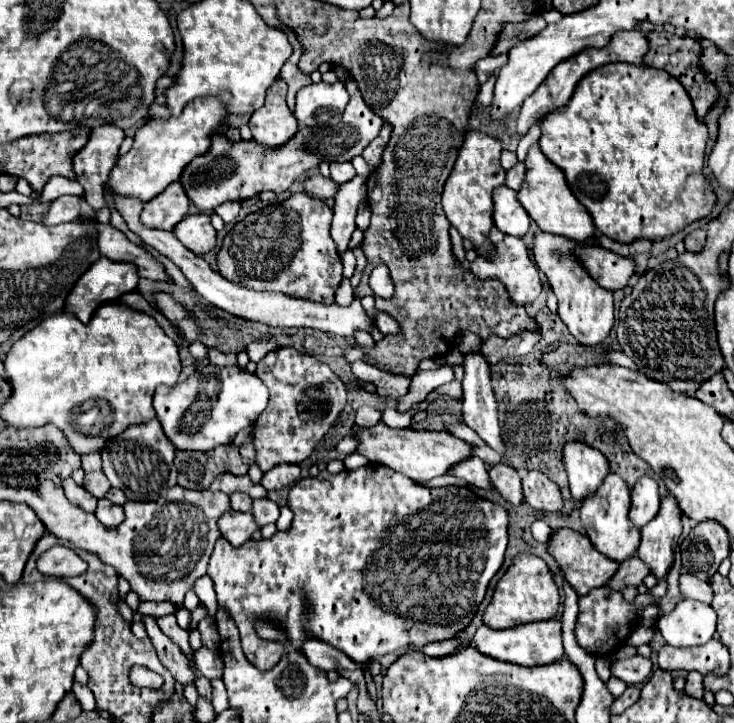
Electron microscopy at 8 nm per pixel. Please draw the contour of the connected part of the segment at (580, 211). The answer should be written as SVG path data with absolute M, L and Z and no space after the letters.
M533 144L529 148L525 166L527 166L527 174L525 174L525 182L519 190L519 202L523 204L527 214L537 222L537 226L543 232L567 236L569 240L575 240L575 244L581 244L581 246L595 240L597 228L591 220L591 214L585 210L585 206L569 190L569 186L565 182L565 174L541 154L537 144Z

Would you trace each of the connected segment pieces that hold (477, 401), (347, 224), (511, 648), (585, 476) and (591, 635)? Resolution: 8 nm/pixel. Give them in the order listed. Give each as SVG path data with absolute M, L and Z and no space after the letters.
M483 352L463 356L463 420L473 428L493 450L503 452L497 422L497 402L489 382L489 362Z
M355 174L347 184L339 186L339 192L335 194L335 206L333 206L333 224L331 224L331 238L335 240L337 250L343 254L349 248L351 234L355 232L355 214L357 206L365 200L367 186L365 178Z
M545 620L545 622L535 622L535 624L521 624L509 630L491 630L485 624L475 632L473 638L475 646L479 652L499 658L505 662L513 662L519 666L541 666L541 664L551 664L563 658L563 646L561 646L561 622L559 620Z
M581 442L565 444L563 464L569 474L569 488L577 506L581 506L583 500L591 492L595 492L605 476L611 472L607 458L599 450L589 448Z
M605 586L593 588L587 596L579 598L579 616L577 616L577 624L575 624L577 644L593 656L613 652L619 644L623 644L627 640L631 630L637 626L637 610L651 602L653 602L653 598L649 598L647 594L641 594L635 598L633 604L629 604L623 600L621 592L609 590Z

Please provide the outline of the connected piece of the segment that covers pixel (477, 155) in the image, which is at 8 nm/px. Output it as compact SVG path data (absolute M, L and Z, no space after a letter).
M469 132L467 140L463 142L455 168L451 176L447 178L445 190L443 190L443 210L447 214L447 220L453 228L461 234L461 238L471 240L475 246L475 252L479 256L493 256L495 244L489 240L489 232L495 226L491 208L493 208L493 188L505 182L507 172L499 164L501 154L501 142L483 134L483 132Z

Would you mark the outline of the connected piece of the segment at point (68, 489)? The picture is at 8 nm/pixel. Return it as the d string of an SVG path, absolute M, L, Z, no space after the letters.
M67 478L63 482L63 490L65 490L65 496L67 500L71 500L75 506L87 510L87 512L95 512L95 504L97 504L97 498L93 498L85 488L77 486L71 478Z

